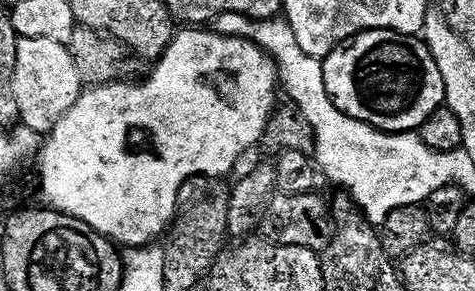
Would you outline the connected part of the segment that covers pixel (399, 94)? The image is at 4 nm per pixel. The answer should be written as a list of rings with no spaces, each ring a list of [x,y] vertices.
[[[370,29],[358,33],[347,44],[338,45],[322,65],[321,76],[335,106],[345,115],[382,133],[413,133],[422,129],[437,110],[444,108],[447,100],[445,79],[441,79],[429,47],[415,35],[395,33],[392,29]]]

